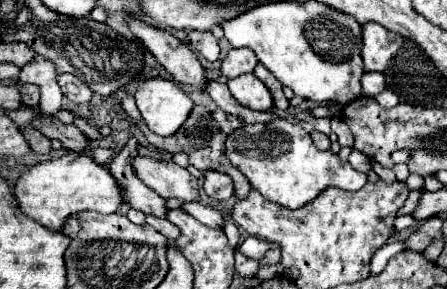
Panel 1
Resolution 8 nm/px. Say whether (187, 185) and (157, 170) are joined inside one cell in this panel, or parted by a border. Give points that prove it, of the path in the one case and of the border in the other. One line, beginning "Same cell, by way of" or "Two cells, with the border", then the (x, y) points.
Same cell, by way of (173, 176)

